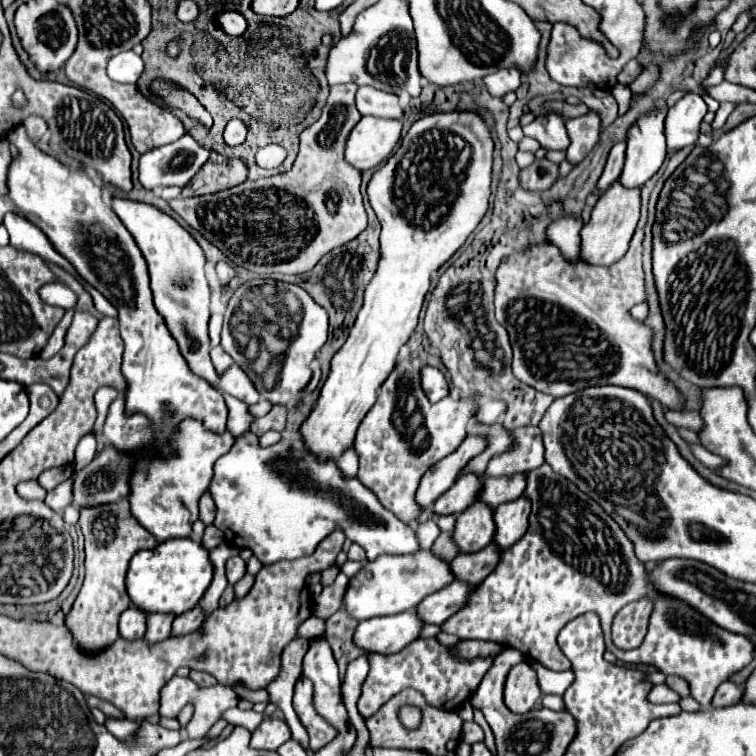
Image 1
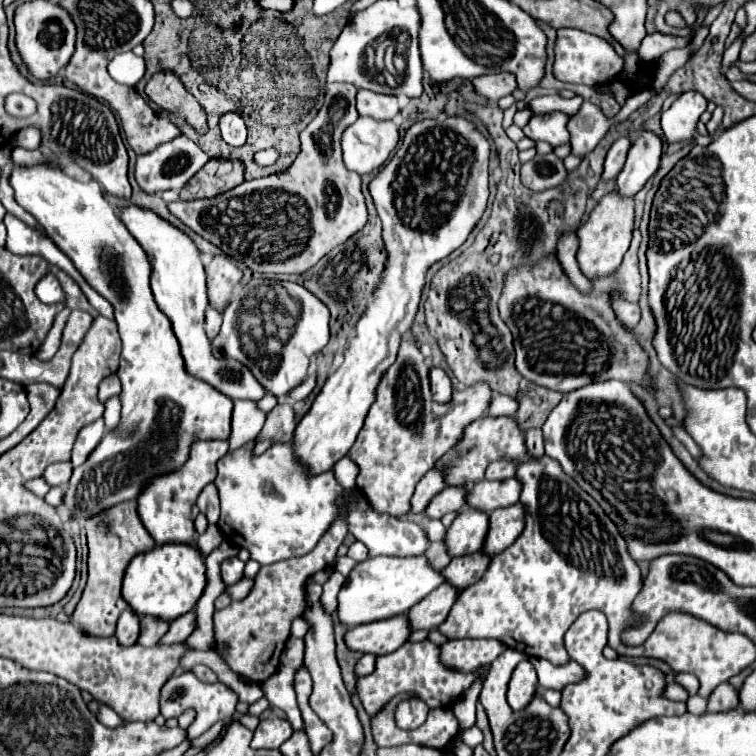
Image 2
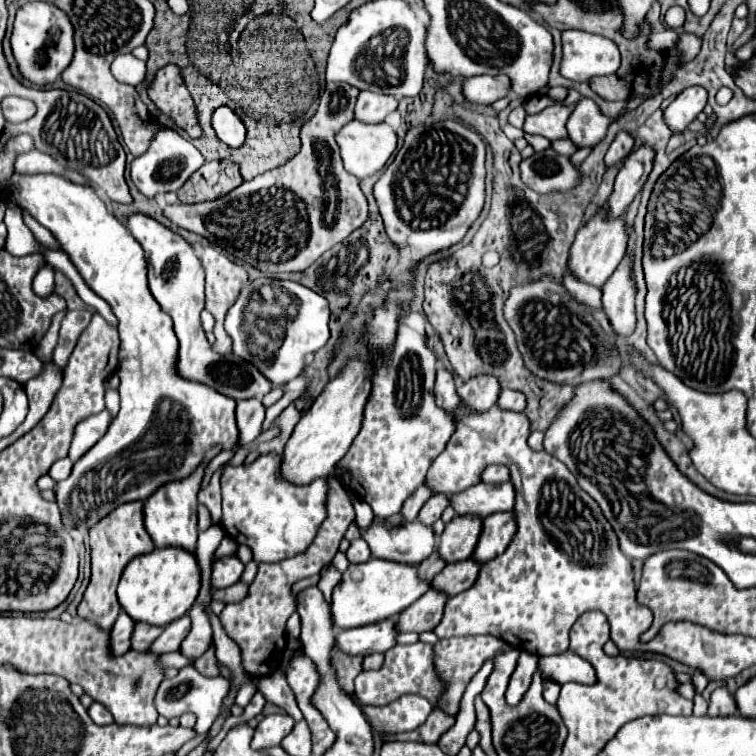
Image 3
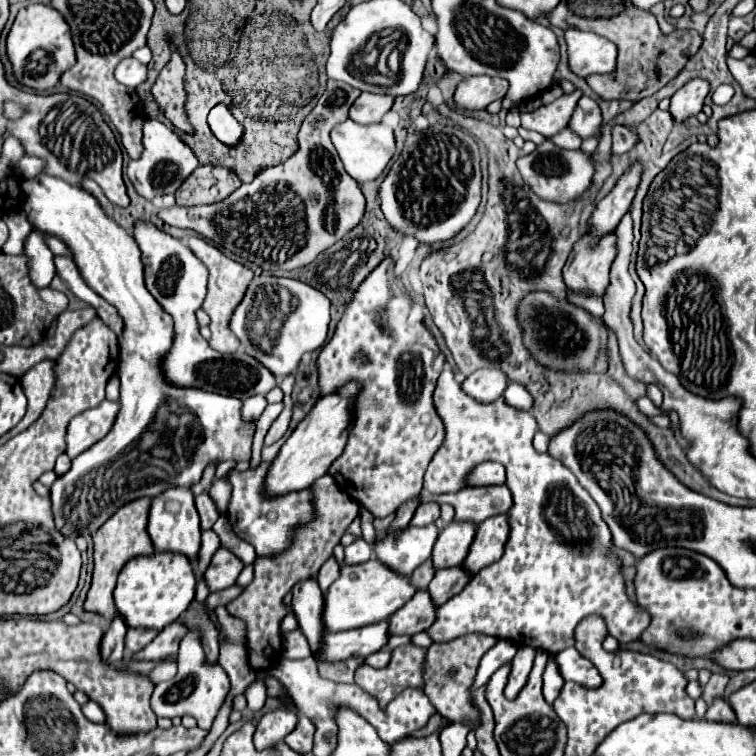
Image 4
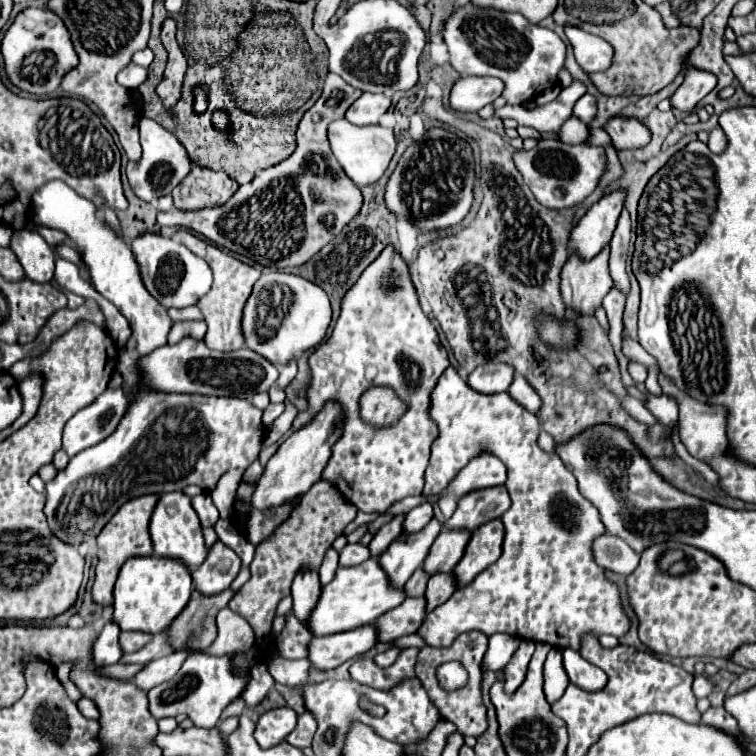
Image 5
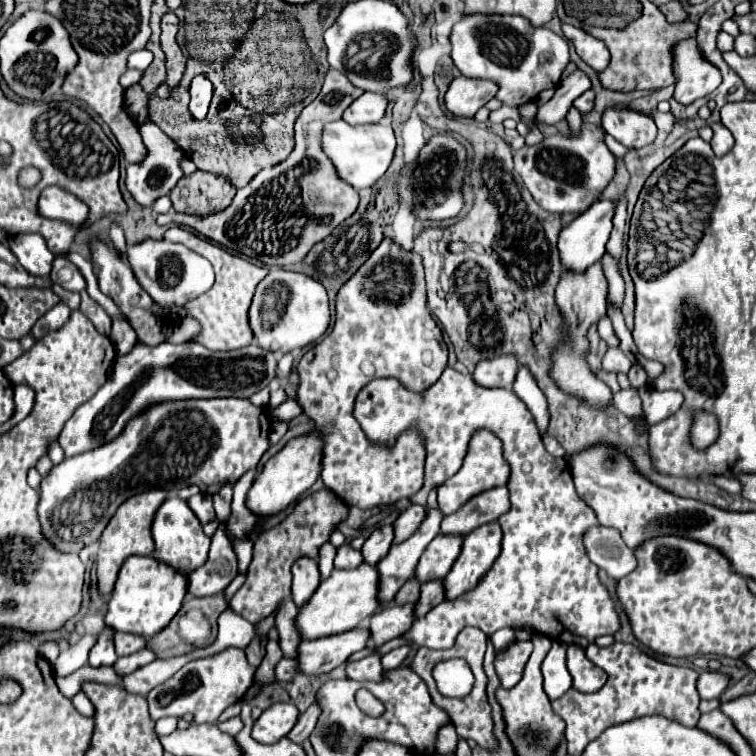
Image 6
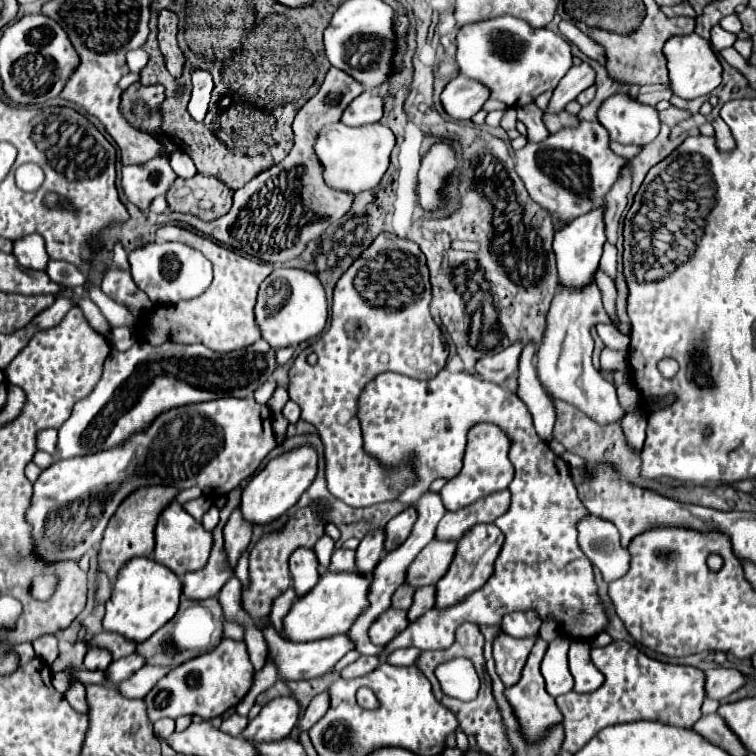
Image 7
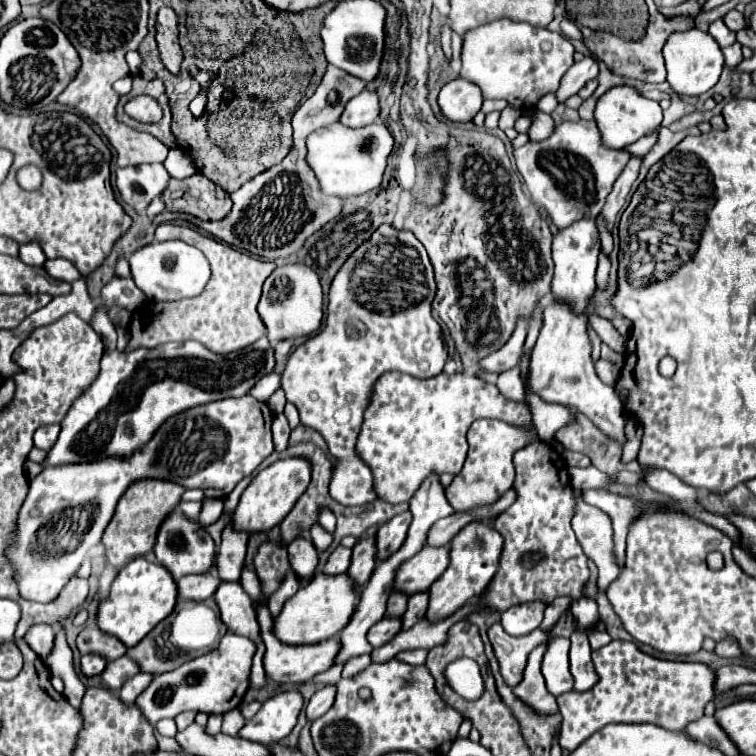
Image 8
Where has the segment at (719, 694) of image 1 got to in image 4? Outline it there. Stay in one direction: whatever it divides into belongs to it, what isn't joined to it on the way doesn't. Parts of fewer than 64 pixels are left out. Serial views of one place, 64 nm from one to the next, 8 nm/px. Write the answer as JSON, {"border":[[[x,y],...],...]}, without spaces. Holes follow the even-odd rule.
{"border":[[[718,698],[706,712],[704,716],[710,722],[726,722],[726,724],[736,724],[736,716],[732,712],[732,708],[726,704],[726,700]]]}

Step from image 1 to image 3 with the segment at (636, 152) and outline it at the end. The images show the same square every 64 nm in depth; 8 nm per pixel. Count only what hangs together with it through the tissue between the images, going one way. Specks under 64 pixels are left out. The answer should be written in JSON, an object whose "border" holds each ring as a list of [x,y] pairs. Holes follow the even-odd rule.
{"border":[[[642,146],[632,156],[626,158],[622,170],[616,176],[614,190],[606,200],[608,218],[624,216],[626,208],[630,206],[634,196],[640,192],[644,180],[648,178],[648,172],[652,170],[652,158],[654,158],[654,152],[650,146]]]}

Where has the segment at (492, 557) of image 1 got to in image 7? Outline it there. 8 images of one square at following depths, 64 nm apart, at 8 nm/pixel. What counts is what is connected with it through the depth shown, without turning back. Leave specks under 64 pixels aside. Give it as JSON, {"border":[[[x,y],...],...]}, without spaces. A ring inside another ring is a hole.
{"border":[[[434,586],[418,588],[414,594],[414,602],[408,610],[408,620],[416,622],[424,612],[428,612],[434,606]]]}

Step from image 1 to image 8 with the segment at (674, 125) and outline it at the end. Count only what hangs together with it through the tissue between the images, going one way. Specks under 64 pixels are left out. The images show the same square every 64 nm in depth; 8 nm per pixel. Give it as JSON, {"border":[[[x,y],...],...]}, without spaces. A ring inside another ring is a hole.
{"border":[[[698,28],[672,34],[664,46],[664,60],[666,60],[670,86],[676,94],[682,94],[682,96],[704,94],[718,82],[724,68],[724,56],[718,42],[708,32],[698,30]]]}

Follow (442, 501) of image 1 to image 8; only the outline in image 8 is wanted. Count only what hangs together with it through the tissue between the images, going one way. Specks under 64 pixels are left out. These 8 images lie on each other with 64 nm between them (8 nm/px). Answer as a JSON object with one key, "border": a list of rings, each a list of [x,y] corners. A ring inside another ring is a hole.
{"border":[[[404,512],[404,514],[394,516],[392,520],[388,520],[386,524],[382,524],[378,528],[378,534],[376,534],[376,560],[386,560],[388,556],[392,556],[402,546],[402,542],[406,540],[410,520],[412,520],[410,512]]]}

